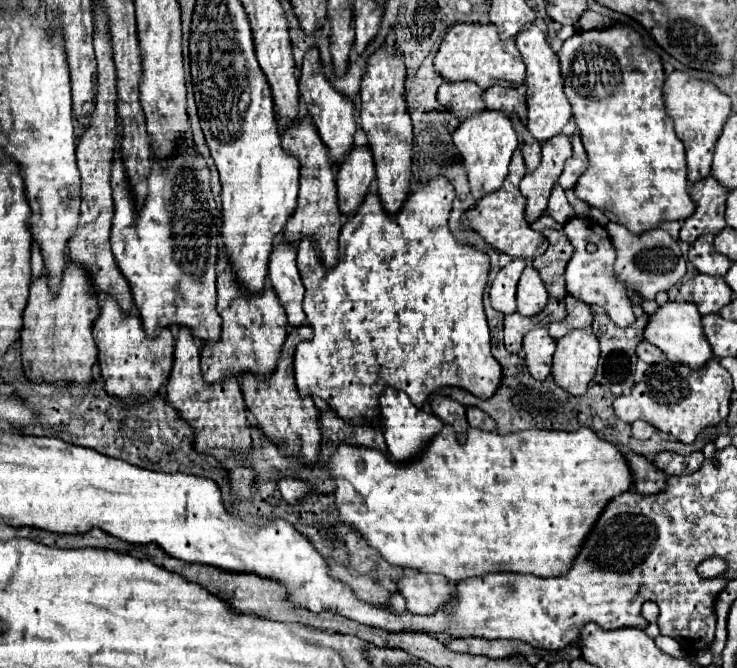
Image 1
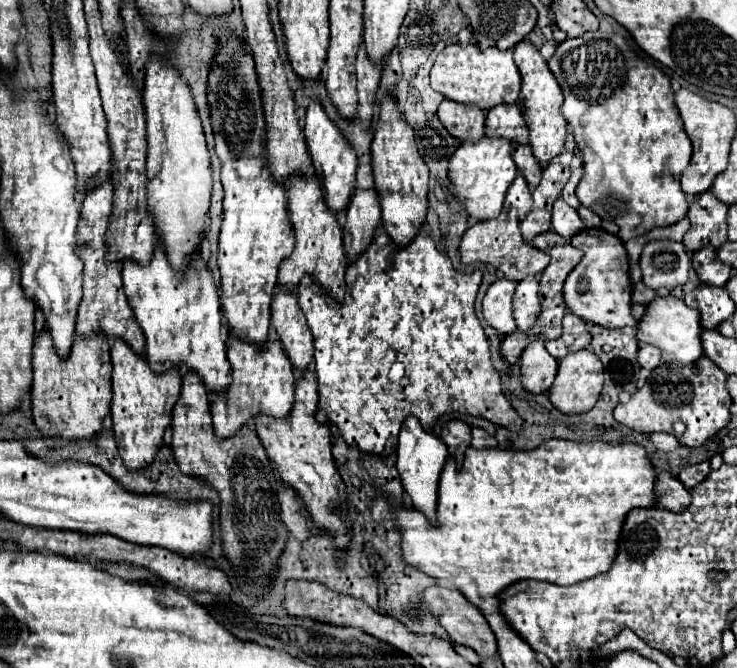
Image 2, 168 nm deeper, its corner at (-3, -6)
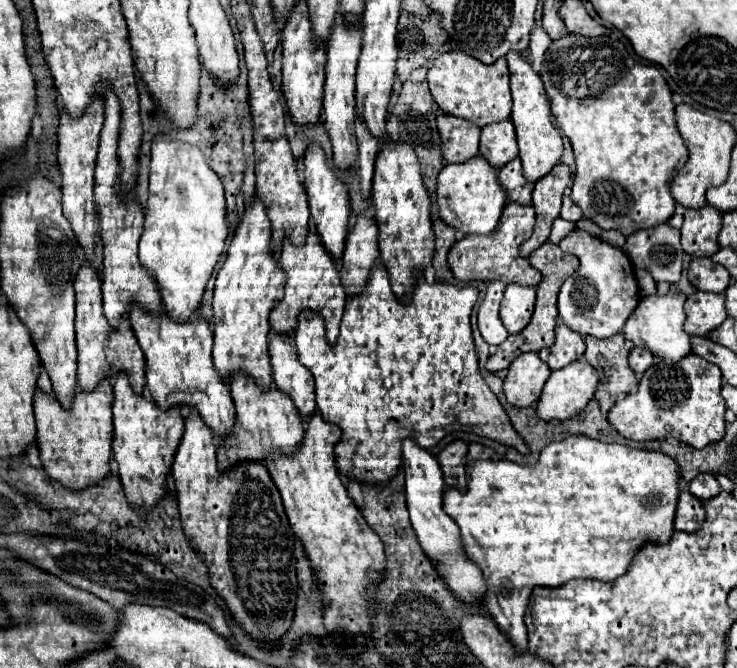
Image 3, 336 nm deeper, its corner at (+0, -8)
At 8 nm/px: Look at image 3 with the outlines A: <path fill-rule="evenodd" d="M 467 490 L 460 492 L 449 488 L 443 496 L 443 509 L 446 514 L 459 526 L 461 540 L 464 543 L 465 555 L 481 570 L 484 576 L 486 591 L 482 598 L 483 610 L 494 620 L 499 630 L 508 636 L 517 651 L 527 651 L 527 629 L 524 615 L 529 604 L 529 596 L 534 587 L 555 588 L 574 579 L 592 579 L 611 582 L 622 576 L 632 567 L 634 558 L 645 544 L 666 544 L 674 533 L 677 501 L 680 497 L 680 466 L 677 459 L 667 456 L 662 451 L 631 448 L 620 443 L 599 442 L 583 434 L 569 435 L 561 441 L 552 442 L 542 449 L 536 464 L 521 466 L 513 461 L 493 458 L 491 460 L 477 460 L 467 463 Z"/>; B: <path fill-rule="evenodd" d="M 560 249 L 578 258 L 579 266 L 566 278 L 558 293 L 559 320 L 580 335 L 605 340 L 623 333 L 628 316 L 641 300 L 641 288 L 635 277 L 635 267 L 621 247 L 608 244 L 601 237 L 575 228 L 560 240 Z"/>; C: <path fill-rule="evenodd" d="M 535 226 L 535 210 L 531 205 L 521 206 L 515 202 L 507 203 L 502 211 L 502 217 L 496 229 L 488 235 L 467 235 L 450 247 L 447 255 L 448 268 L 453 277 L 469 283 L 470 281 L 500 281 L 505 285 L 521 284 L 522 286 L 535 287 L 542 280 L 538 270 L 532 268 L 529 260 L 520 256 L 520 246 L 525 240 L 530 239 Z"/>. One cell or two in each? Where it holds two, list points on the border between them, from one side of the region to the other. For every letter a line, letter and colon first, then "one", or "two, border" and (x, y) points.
A: one
B: one
C: one

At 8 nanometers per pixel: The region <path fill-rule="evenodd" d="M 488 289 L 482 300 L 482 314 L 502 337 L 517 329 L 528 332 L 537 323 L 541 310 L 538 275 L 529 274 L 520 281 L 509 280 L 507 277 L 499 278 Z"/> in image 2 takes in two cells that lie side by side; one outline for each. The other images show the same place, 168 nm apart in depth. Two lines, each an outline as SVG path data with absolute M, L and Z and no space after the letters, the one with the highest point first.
M529 274L518 281L512 298L513 317L518 330L528 332L537 323L541 310L539 296L538 275Z
M507 277L496 279L489 286L482 300L484 318L502 337L517 330L512 305L513 293L517 285L517 280L509 280Z

